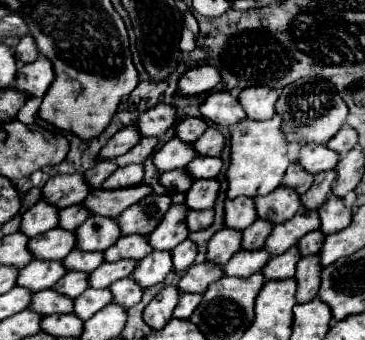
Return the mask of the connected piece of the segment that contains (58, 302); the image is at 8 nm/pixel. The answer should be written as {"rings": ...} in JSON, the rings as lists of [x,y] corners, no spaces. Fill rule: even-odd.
{"rings":[[[53,289],[37,291],[31,299],[29,309],[37,311],[39,315],[51,315],[51,313],[71,313],[73,299],[67,295],[59,295]]]}

